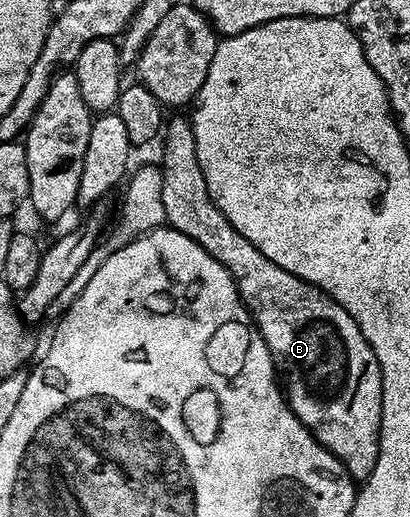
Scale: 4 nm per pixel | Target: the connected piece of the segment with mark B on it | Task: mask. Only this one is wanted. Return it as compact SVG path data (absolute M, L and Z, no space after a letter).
M183 113L172 114L175 116L166 120L165 134L162 136L161 205L165 205L166 226L193 237L193 241L197 241L197 245L201 245L205 253L225 265L237 285L243 304L251 314L251 320L269 349L271 362L281 372L281 379L285 384L285 398L292 413L307 426L311 436L322 447L329 449L329 453L333 453L343 462L352 479L367 479L369 473L373 473L373 465L377 465L383 400L381 369L369 341L365 341L357 321L353 321L353 317L349 317L349 313L345 313L345 309L341 309L337 301L333 301L312 283L293 277L293 273L285 273L281 265L273 265L273 261L269 261L269 257L265 257L261 249L254 247L250 241L245 241L245 237L241 237L241 233L237 233L237 229L229 225L221 209L217 209L209 197L203 170L197 161L191 120L186 114L179 114Z

